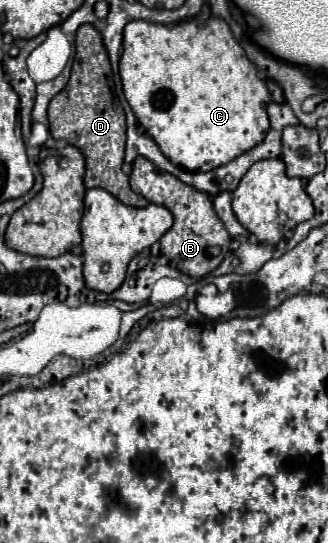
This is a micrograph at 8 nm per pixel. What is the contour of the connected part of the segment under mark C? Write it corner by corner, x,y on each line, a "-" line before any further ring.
210,17
204,25
196,19
174,25
130,21
124,27
120,79
124,97
138,123
174,165
188,171
212,171
230,163
238,155
256,147
270,129
266,115
270,93
266,83
258,77
258,69
250,63
244,49
234,39
228,23
220,17

